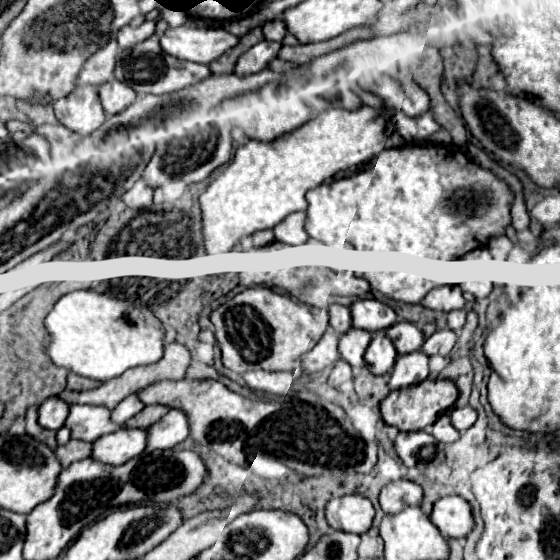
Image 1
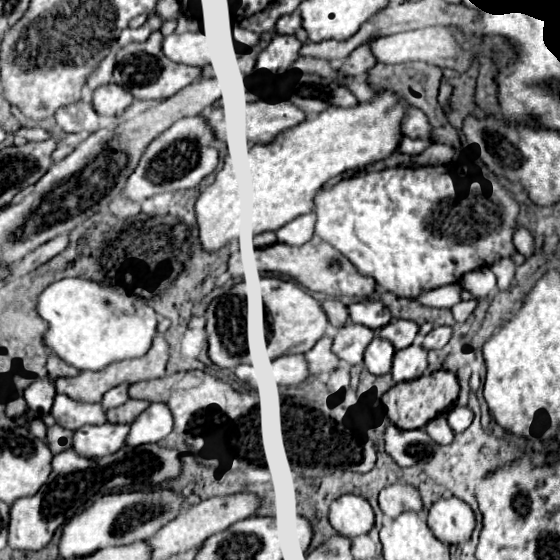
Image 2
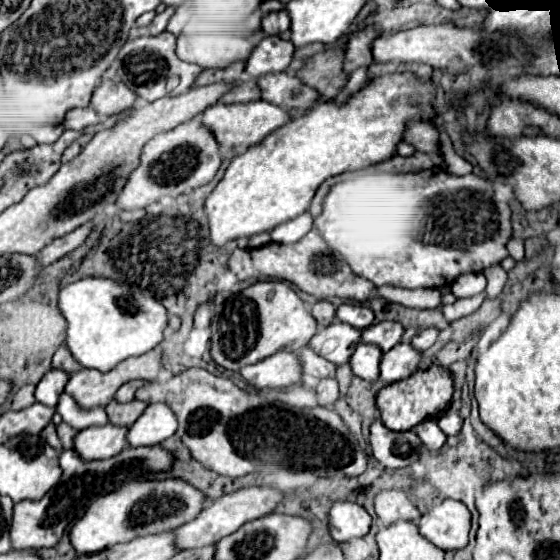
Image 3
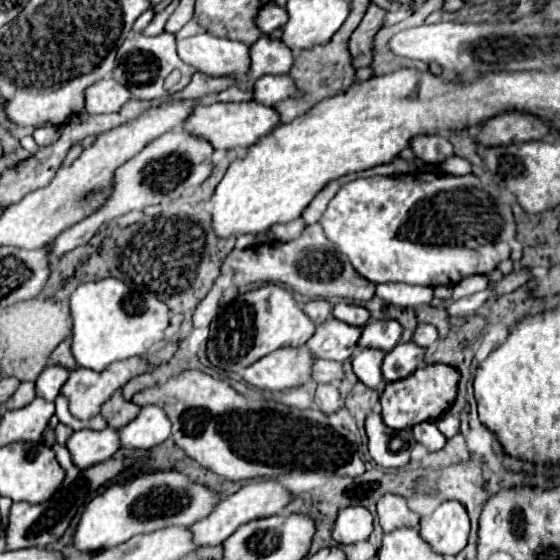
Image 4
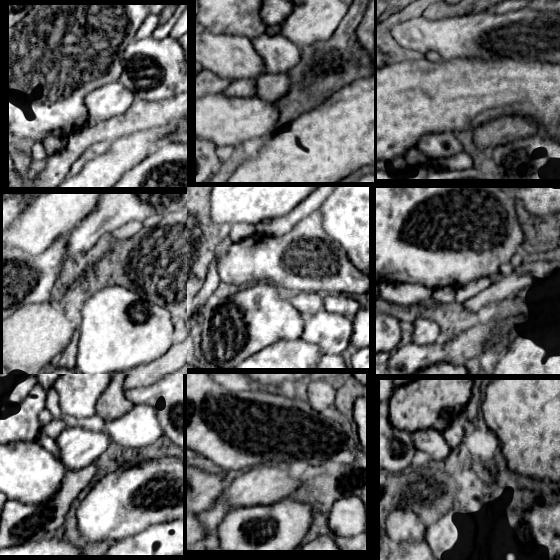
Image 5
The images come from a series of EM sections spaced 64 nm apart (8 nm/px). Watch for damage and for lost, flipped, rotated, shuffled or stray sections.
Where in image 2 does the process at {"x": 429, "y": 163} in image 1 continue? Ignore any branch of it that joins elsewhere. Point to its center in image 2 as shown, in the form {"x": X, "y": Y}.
{"x": 412, "y": 229}

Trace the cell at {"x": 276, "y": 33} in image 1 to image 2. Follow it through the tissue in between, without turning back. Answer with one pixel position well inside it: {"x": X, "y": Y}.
{"x": 288, "y": 25}

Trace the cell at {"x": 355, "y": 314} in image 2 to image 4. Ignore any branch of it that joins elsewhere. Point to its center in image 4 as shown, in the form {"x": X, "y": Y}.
{"x": 357, "y": 316}

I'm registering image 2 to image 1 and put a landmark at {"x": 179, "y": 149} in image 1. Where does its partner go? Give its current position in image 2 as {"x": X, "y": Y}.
{"x": 168, "y": 156}

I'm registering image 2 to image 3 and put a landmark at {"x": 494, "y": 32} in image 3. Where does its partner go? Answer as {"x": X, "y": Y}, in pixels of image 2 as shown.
{"x": 501, "y": 31}

